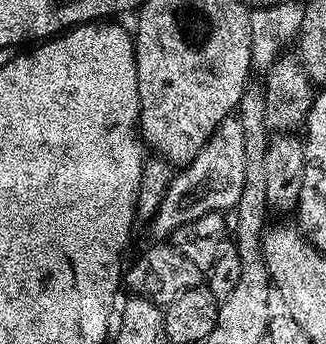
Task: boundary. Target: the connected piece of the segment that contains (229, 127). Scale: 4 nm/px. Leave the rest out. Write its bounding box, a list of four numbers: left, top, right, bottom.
[155,117,245,236]

